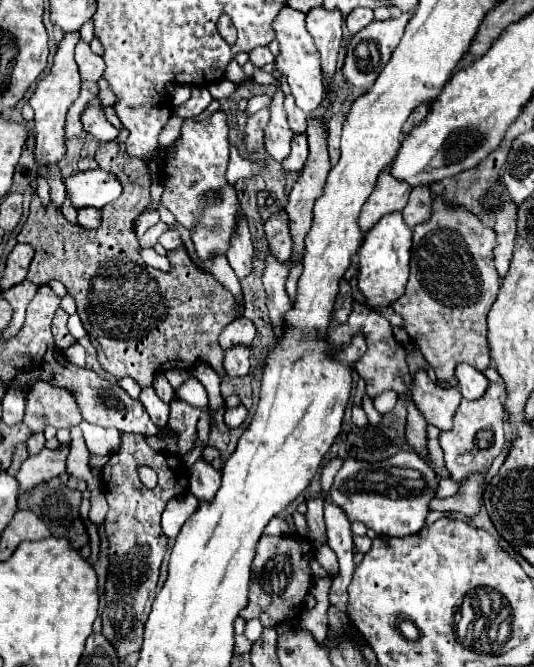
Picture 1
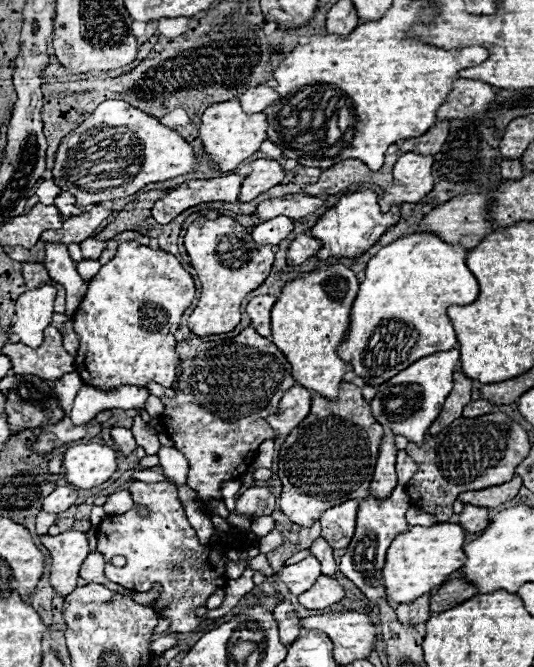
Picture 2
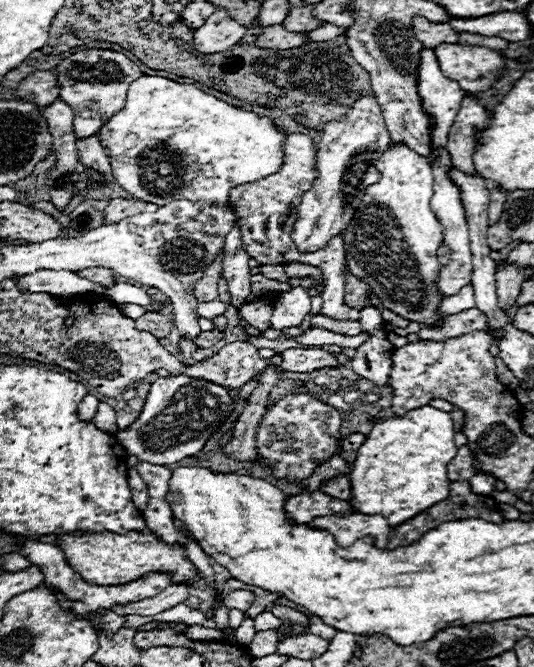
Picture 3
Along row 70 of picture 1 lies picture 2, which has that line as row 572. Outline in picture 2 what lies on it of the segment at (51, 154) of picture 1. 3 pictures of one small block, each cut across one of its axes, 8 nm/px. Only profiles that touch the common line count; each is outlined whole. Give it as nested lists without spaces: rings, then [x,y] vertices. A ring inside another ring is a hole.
[[[68,530],[58,536],[42,534],[40,542],[50,552],[50,576],[48,582],[56,590],[56,594],[68,596],[76,588],[78,570],[84,558],[88,556],[88,540],[86,534]]]

